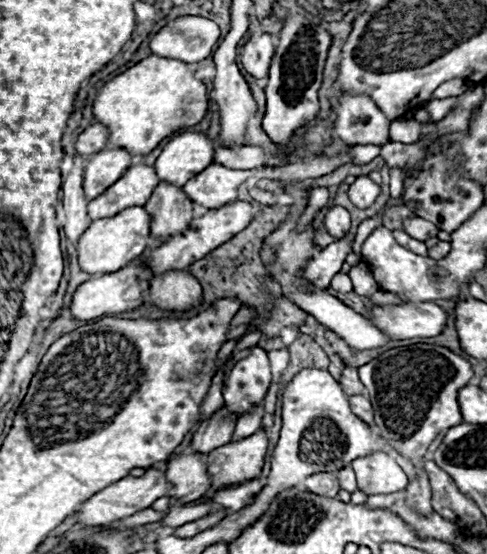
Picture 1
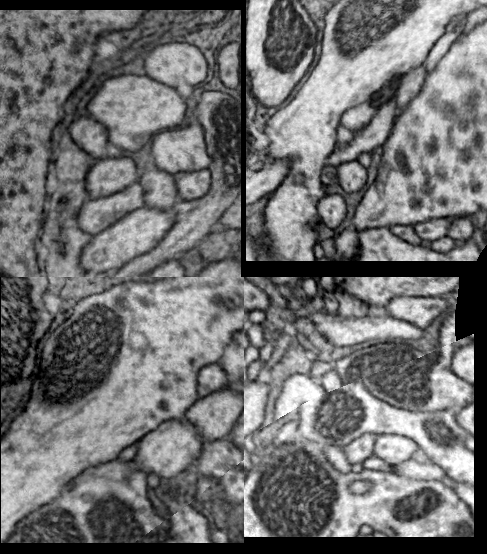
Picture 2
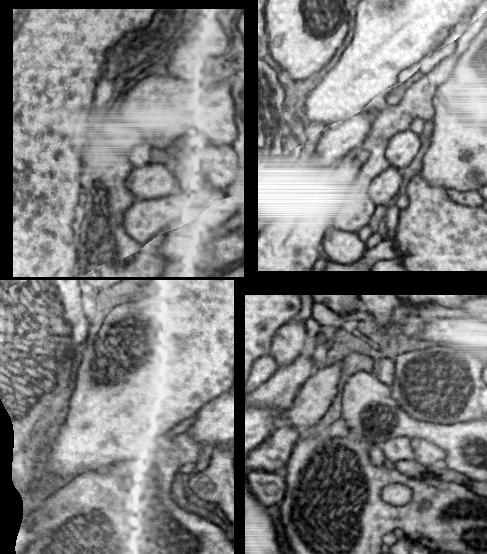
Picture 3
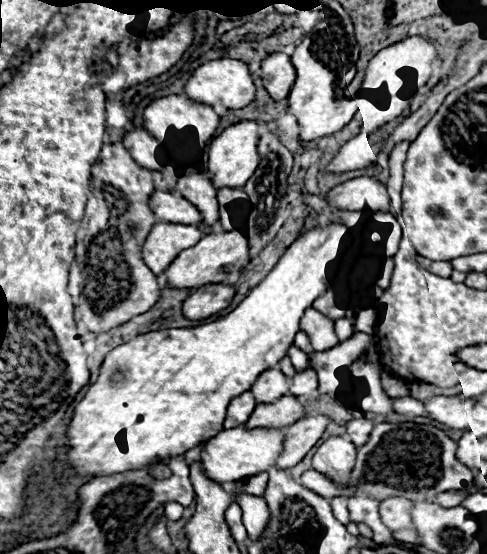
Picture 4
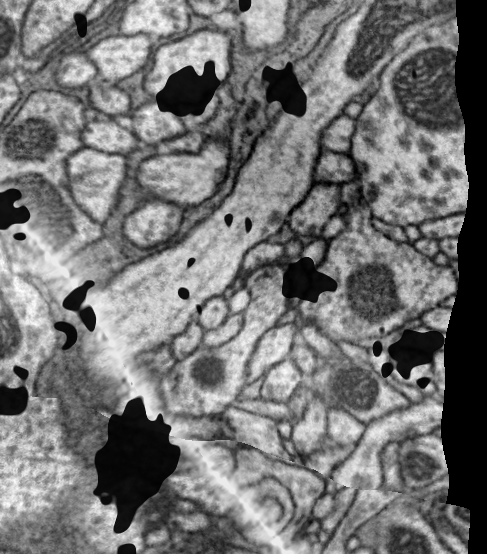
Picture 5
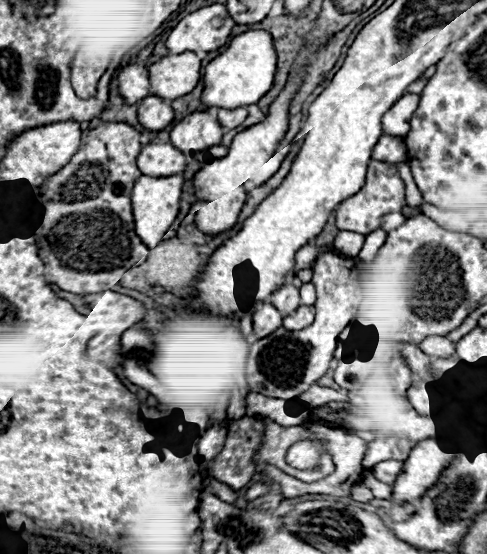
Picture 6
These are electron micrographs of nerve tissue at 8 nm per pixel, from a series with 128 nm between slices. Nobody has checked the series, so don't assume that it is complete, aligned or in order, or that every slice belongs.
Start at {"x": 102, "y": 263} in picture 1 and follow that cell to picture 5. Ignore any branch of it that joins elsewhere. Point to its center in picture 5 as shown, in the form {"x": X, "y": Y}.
{"x": 182, "y": 180}

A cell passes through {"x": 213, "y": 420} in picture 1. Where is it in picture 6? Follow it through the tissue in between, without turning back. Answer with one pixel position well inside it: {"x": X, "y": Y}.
{"x": 268, "y": 320}

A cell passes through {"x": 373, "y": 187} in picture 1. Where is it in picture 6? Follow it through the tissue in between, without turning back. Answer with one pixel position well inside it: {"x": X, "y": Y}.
{"x": 389, "y": 149}

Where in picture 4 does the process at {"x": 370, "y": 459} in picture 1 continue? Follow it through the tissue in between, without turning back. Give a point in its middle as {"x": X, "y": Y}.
{"x": 396, "y": 513}

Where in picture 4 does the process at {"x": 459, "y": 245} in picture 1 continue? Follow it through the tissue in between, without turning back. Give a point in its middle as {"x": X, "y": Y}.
{"x": 421, "y": 336}

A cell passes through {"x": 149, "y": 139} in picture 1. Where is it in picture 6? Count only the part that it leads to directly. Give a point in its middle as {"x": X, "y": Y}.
{"x": 174, "y": 77}

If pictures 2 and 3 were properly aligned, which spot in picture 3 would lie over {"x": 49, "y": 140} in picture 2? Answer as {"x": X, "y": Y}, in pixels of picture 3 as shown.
{"x": 80, "y": 154}

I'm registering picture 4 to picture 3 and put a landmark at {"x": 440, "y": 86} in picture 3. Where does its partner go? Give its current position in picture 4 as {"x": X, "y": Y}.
{"x": 412, "y": 154}

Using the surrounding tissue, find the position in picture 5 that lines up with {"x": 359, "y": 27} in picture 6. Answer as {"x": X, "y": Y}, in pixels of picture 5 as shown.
{"x": 330, "y": 23}

